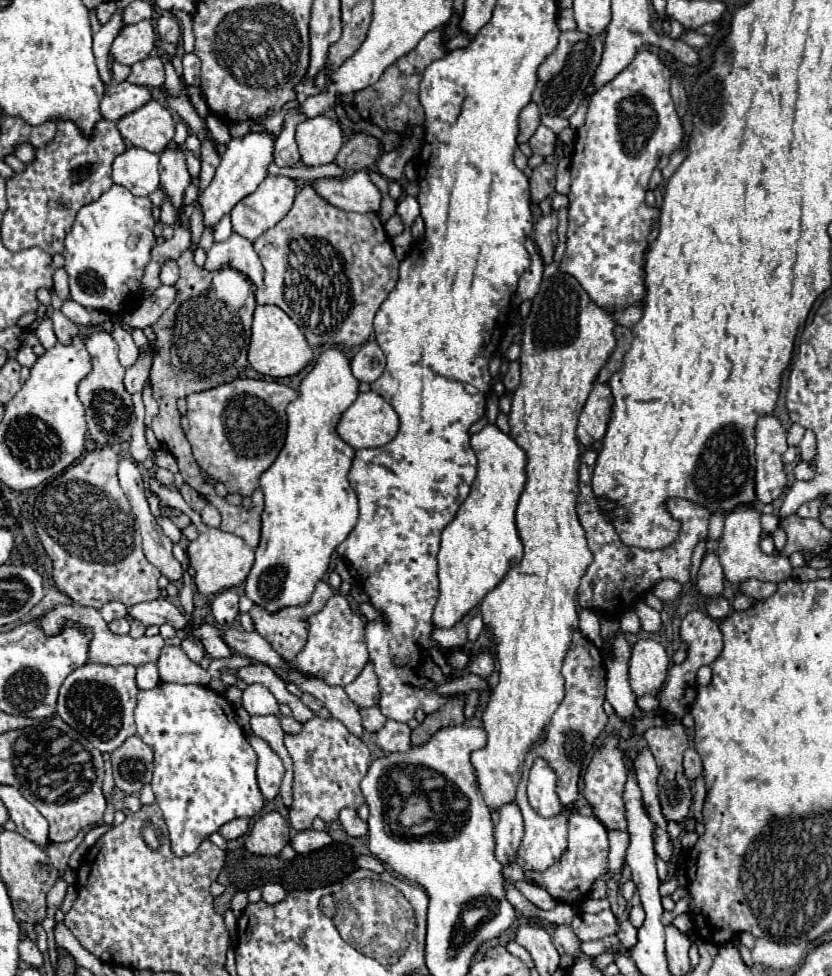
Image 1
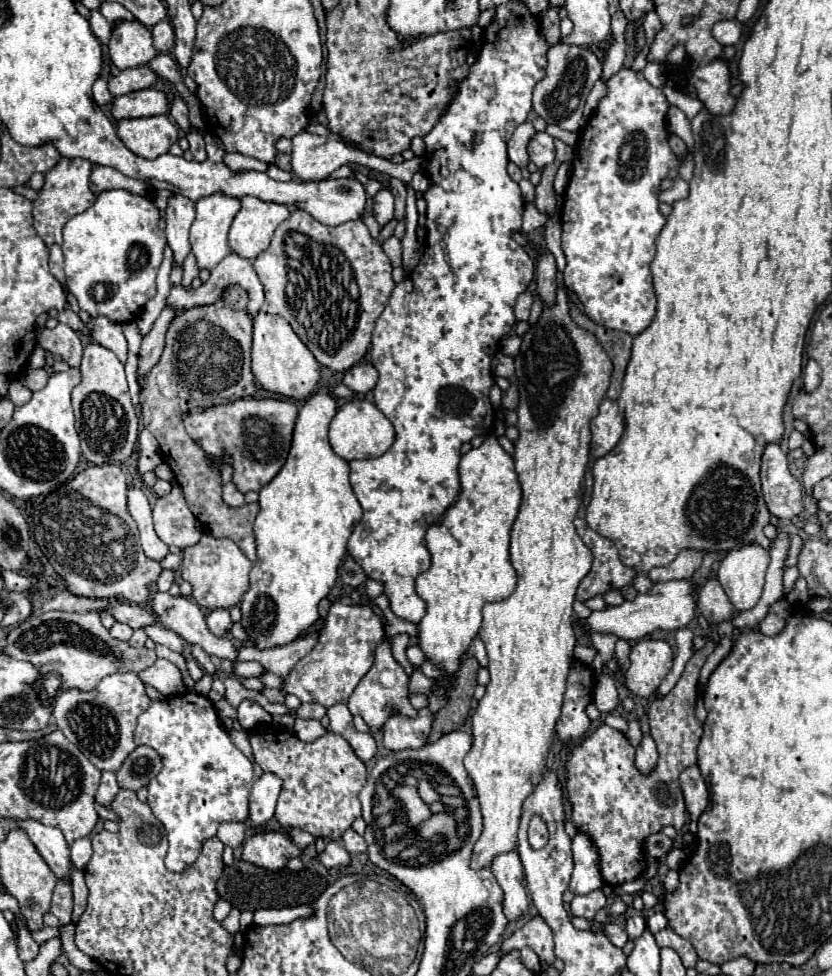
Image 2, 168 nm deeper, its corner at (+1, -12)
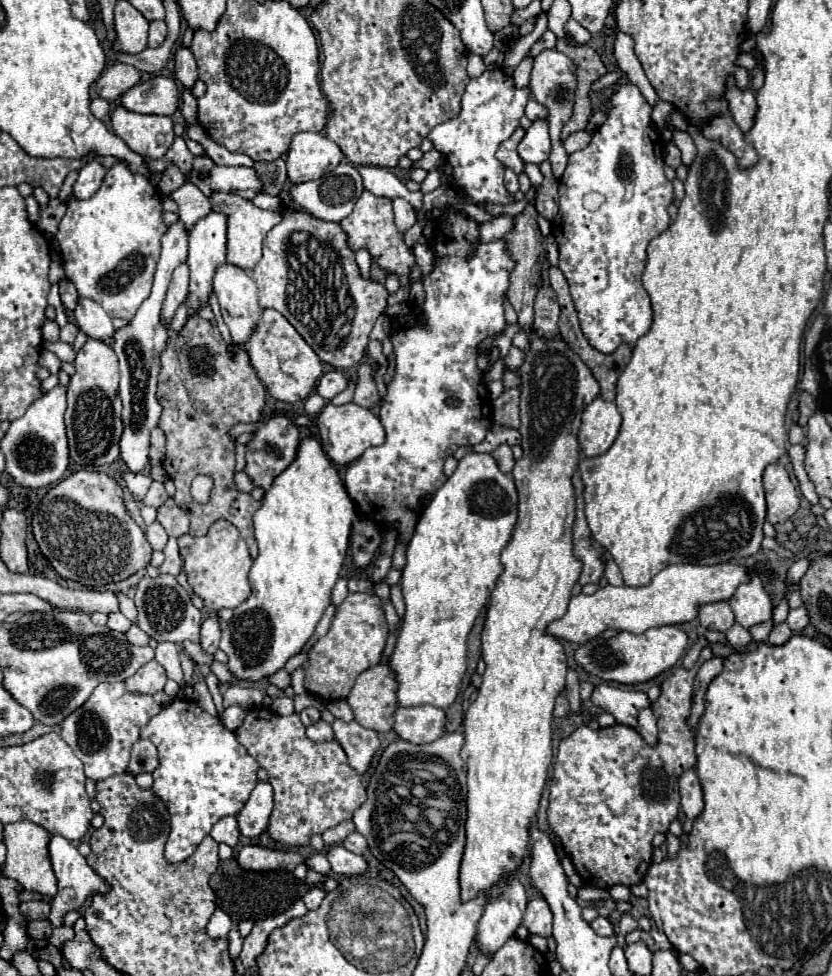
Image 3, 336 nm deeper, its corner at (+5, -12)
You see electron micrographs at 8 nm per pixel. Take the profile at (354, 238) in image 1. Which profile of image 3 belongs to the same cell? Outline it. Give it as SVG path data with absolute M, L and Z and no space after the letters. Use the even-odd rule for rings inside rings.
M302 209L284 211L282 221L272 227L264 239L264 255L252 269L252 277L260 289L260 307L276 309L278 313L286 315L286 319L290 319L294 329L302 335L302 339L306 339L322 363L336 369L350 369L362 361L374 321L386 309L388 291L382 281L360 275L354 251L348 245L348 235L338 223L318 221Z

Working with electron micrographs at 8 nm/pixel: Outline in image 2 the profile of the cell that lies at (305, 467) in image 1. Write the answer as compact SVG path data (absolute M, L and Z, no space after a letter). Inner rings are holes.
M320 389L304 403L296 419L288 459L280 473L260 491L260 513L254 521L258 559L250 571L250 589L240 603L240 625L256 649L288 645L320 619L318 605L330 595L338 579L338 567L348 553L348 539L356 523L362 519L362 507L348 481L348 461L338 457L328 443L328 425L336 411L336 399L328 393L328 389Z

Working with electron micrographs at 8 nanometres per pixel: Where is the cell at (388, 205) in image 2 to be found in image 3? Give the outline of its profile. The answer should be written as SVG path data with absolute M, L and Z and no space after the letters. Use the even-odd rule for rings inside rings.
M364 191L358 197L358 203L354 205L354 211L342 219L342 229L346 231L350 239L350 247L358 251L360 247L366 247L372 255L372 259L378 261L380 267L384 267L388 273L396 275L408 275L410 267L416 263L412 249L408 249L402 241L402 233L394 227L394 213L392 213L392 201L386 197L376 197L370 191Z

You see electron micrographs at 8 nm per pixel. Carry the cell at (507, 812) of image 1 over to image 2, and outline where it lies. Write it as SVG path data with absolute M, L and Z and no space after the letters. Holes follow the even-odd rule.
M516 851L502 853L492 861L492 873L504 891L502 911L512 923L520 919L528 909L528 893L524 887L524 871Z

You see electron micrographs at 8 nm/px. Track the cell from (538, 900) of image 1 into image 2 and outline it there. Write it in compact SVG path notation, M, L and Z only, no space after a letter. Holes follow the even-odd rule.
M598 889L598 891L592 891L588 895L576 895L574 901L572 901L572 913L578 915L578 917L586 917L586 919L594 919L596 911L602 909L606 905L606 897L604 893Z

